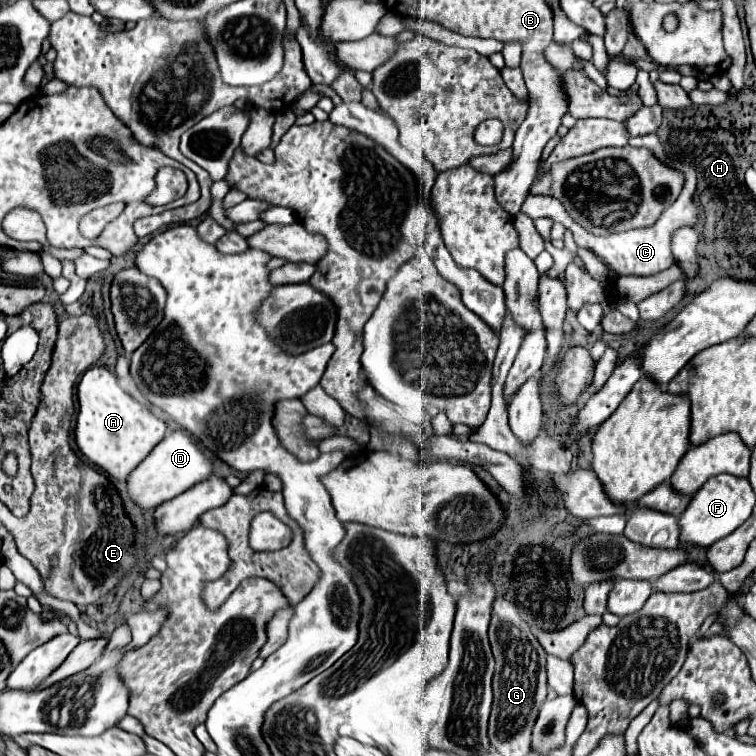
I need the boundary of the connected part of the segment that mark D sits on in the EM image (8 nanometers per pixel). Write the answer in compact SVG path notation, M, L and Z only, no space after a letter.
M175 429L165 439L149 453L147 459L137 465L129 479L129 495L139 503L143 509L153 509L161 505L163 501L169 501L183 493L185 489L193 487L199 481L205 481L213 471L213 461L203 453L203 449L197 445L197 441L185 431L185 429Z

